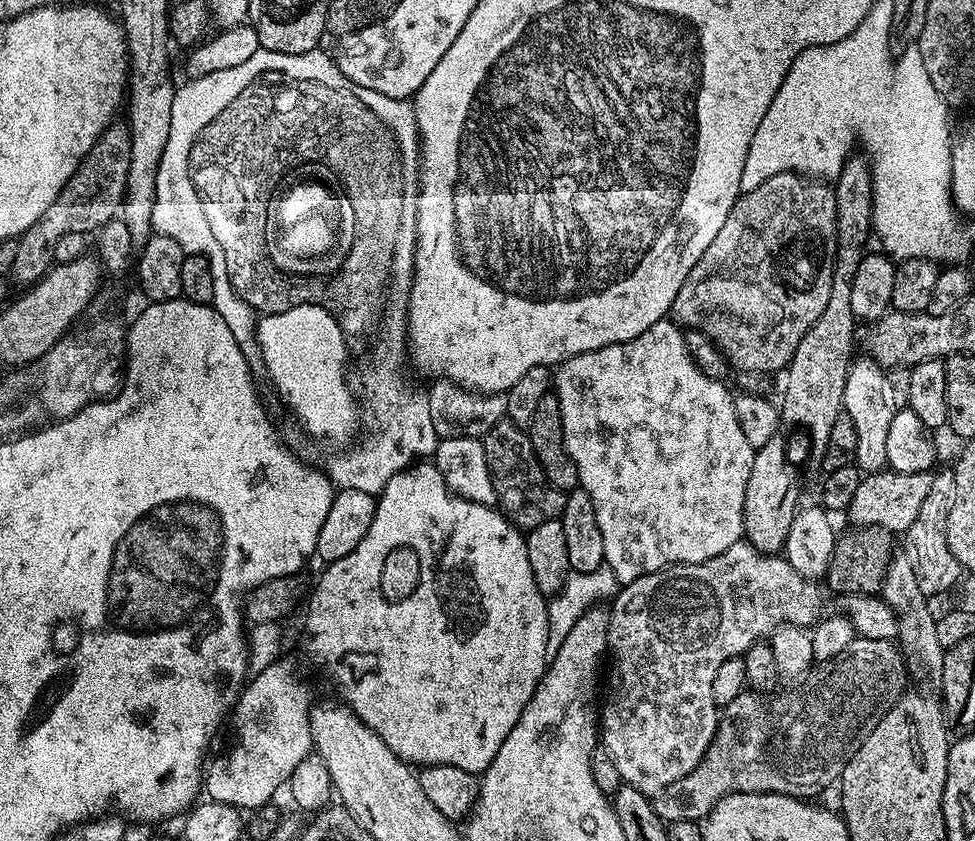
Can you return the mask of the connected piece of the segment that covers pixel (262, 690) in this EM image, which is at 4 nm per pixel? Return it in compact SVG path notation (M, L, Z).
M274 663L247 681L236 702L235 716L236 745L228 752L224 773L207 777L206 796L217 804L257 810L271 801L276 786L291 778L298 762L313 755L308 688L292 673L290 665Z

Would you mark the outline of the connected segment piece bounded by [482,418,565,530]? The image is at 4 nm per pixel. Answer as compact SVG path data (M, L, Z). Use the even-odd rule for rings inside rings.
M505 418L482 437L482 443L486 470L490 470L490 482L494 482L496 504L513 528L527 530L559 518L564 509L565 493L559 492L546 478L525 429Z

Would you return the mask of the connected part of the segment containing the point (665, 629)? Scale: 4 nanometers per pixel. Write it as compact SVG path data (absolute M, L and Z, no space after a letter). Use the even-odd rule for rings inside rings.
M741 542L730 546L730 550L722 550L714 558L704 562L693 564L671 564L669 568L660 568L656 572L646 574L634 582L623 585L615 593L612 608L610 607L608 620L608 647L610 649L610 660L612 656L612 689L608 697L603 697L602 707L598 712L598 736L602 741L603 751L612 755L612 761L618 766L620 779L625 785L638 789L645 794L655 794L686 778L699 764L705 763L708 747L716 736L716 712L718 705L714 702L714 677L718 675L718 666L735 656L744 656L747 648L752 648L760 639L767 637L776 631L781 624L792 622L797 619L799 612L812 612L820 604L820 592L815 583L802 578L794 566L783 555L768 555L757 551L747 542Z

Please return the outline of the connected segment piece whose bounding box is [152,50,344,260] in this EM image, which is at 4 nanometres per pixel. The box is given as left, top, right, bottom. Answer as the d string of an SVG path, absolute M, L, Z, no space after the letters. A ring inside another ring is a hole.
M263 50L250 54L242 66L230 66L230 70L214 70L210 74L201 76L193 75L184 85L177 87L172 94L170 106L170 134L166 138L166 150L162 150L160 159L160 171L156 177L156 194L162 205L180 203L173 208L164 208L153 211L152 230L157 236L174 238L178 246L184 248L185 253L199 254L208 260L220 260L223 254L222 246L218 246L218 238L210 234L210 222L200 215L200 199L196 193L196 187L192 185L188 170L188 155L192 149L192 143L203 128L210 126L232 96L236 95L244 84L248 83L256 73L264 72L264 69L279 69L279 72L288 72L288 76L316 76L320 72L320 80L324 84L344 84L344 76L336 65L335 59L328 56L323 50L307 52L306 54L278 54L277 52L265 52Z

